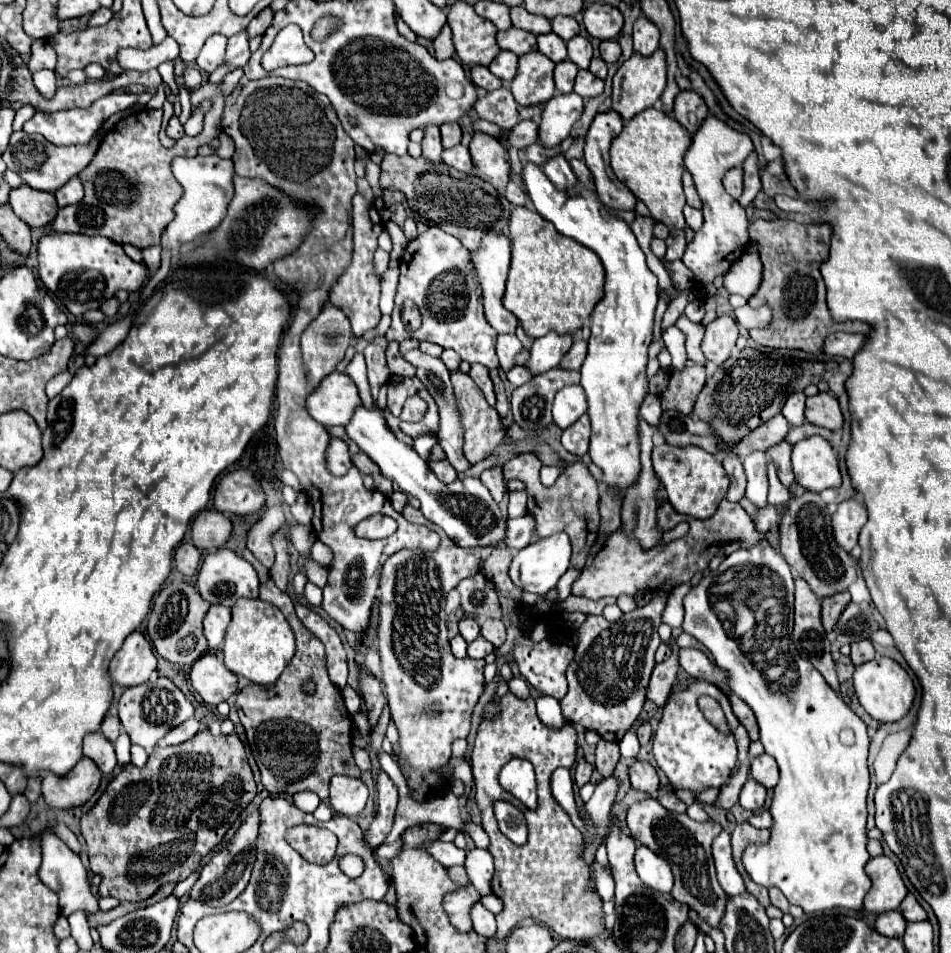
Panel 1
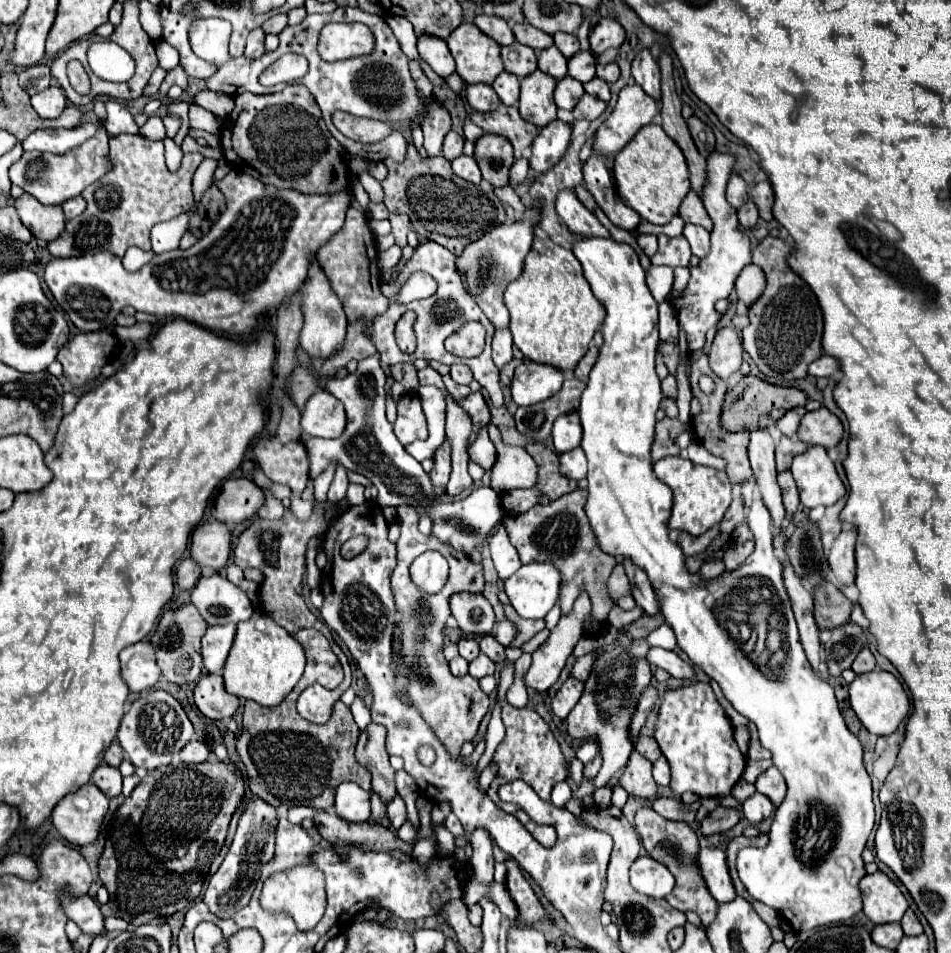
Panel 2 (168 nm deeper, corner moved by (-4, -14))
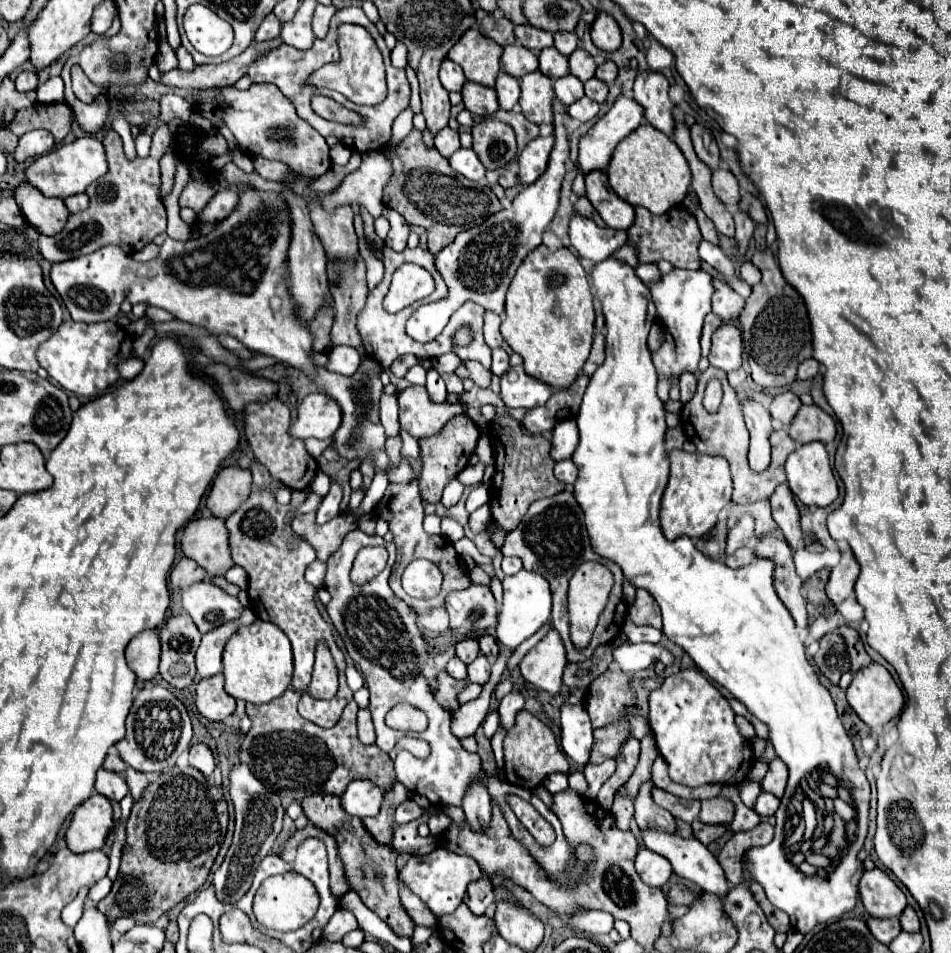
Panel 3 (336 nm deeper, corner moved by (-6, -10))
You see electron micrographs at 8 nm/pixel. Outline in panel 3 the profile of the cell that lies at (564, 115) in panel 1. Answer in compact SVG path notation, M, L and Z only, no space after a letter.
M553 135L549 137L537 137L533 139L519 155L519 183L521 185L531 185L539 175L547 169L549 153L553 147Z

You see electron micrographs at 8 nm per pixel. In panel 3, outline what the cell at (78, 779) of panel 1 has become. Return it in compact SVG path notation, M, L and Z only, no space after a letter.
M95 793L75 809L71 825L65 833L67 847L73 853L101 849L111 829L113 829L111 803L109 799L101 799L101 795Z

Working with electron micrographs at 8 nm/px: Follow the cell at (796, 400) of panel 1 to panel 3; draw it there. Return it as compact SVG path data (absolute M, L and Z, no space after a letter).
M783 391L779 395L773 397L771 405L769 405L769 411L771 411L771 417L783 425L789 425L791 419L795 417L795 413L799 411L801 407L801 401L795 393L791 391Z

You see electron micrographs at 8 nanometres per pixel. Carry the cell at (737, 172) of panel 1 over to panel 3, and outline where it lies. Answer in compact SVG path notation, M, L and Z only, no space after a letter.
M717 169L713 173L713 181L711 183L713 183L713 191L719 197L719 201L725 207L735 209L737 203L739 203L739 185L737 185L737 179L731 175L731 171Z

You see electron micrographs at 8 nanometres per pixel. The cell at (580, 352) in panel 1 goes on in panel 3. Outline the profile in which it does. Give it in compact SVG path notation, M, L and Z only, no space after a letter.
M597 333L593 337L593 349L591 349L591 355L583 367L583 373L585 375L593 375L595 369L605 361L605 337L601 333Z

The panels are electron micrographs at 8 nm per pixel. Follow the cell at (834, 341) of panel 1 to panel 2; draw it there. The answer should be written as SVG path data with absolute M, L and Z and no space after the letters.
M821 355L817 361L809 365L809 375L815 375L815 377L829 377L837 371L841 371L841 363L837 357L831 357L831 355Z

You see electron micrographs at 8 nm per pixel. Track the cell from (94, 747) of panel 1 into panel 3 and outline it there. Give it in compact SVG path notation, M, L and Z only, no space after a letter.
M103 767L97 771L97 781L95 781L95 791L103 797L107 797L109 801L121 801L129 789L127 789L127 783L121 775L115 775L115 773L109 773L105 771Z

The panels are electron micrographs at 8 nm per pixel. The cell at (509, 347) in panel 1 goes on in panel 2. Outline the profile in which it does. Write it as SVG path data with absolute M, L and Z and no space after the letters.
M497 329L493 337L493 361L499 369L503 369L513 359L513 339L509 329Z

